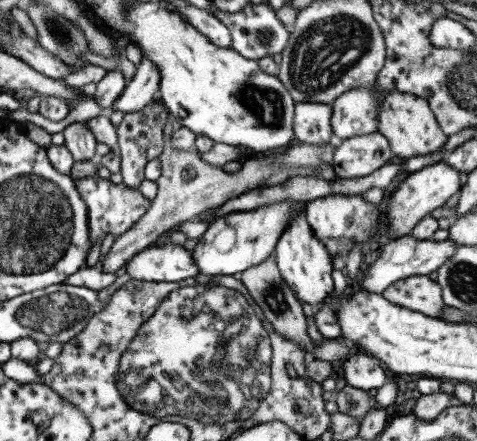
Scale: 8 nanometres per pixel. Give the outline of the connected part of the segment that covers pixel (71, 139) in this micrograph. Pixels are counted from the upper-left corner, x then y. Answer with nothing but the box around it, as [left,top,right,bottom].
[62,120,96,162]

